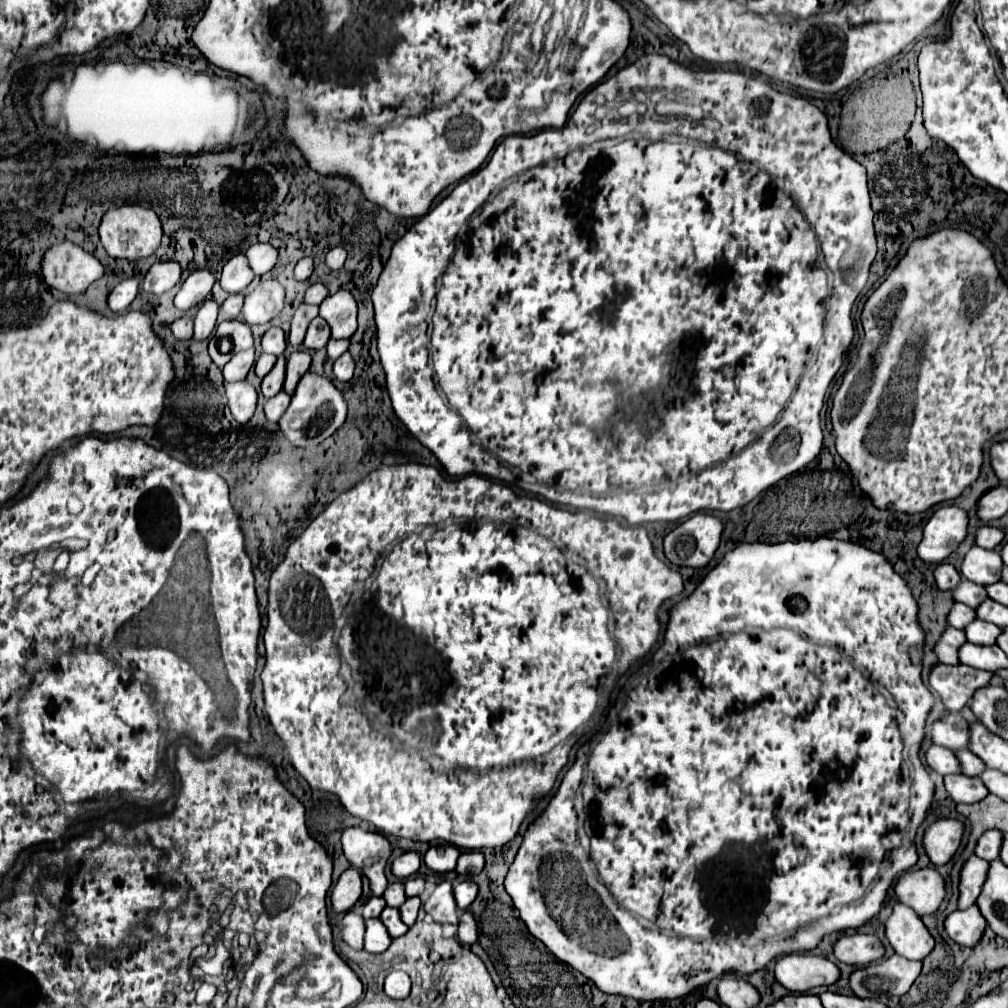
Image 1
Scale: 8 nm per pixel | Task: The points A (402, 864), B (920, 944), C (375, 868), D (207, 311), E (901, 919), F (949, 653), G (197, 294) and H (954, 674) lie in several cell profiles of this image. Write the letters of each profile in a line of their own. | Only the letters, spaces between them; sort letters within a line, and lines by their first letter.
A
B E
C
D
F
G
H

